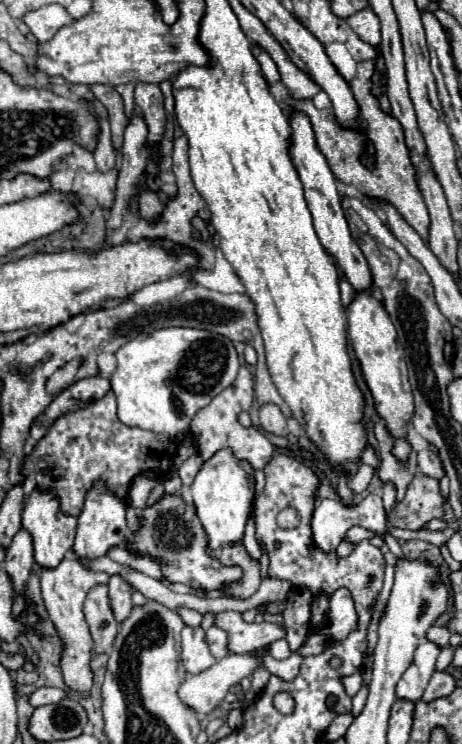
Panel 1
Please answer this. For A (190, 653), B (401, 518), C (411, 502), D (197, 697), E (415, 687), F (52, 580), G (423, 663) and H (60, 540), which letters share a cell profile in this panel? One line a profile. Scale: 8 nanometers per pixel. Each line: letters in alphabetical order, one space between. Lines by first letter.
A
B C
D
E G
F
H

